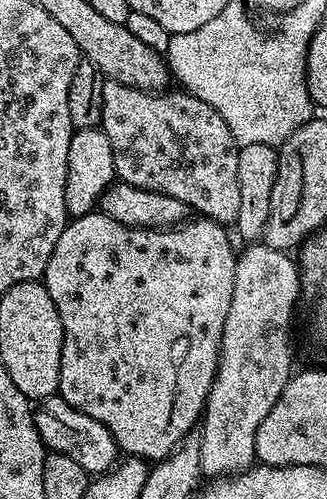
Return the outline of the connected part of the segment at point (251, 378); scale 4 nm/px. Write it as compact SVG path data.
M252 242L239 249L234 270L234 298L230 302L230 314L226 314L226 326L220 347L220 365L214 378L208 400L204 404L200 433L200 470L205 477L234 476L253 467L256 460L254 438L258 438L258 426L270 406L278 402L282 390L294 375L292 368L292 315L298 312L300 300L300 270L297 261L288 252L280 252L263 242Z

